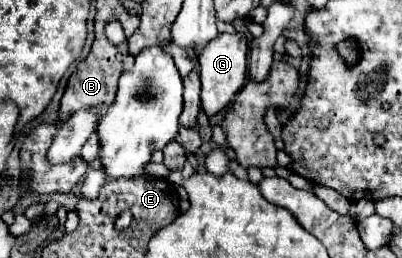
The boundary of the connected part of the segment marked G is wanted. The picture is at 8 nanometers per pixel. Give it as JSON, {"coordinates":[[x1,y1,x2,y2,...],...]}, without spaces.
{"coordinates":[[240,32,234,34,220,34,218,40,212,40,200,52,200,80,202,80,202,110,208,116,220,112,234,96,242,90,248,76,248,38]]}

